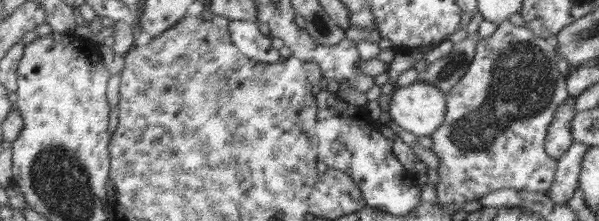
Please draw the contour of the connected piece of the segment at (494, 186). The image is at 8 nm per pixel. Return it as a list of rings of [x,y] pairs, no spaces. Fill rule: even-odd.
[[[507,20],[496,23],[496,30],[480,40],[476,50],[475,59],[463,79],[446,93],[446,121],[431,137],[431,150],[439,159],[437,201],[442,204],[477,202],[498,189],[544,193],[553,185],[557,161],[543,151],[543,139],[546,139],[549,123],[554,119],[553,111],[567,97],[565,77],[555,69],[553,47],[530,28]]]

